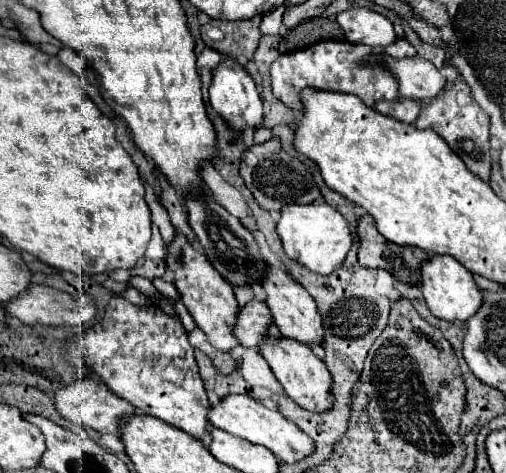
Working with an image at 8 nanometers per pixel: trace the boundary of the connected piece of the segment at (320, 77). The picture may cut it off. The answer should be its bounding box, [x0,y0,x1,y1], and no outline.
[270,39,416,111]

